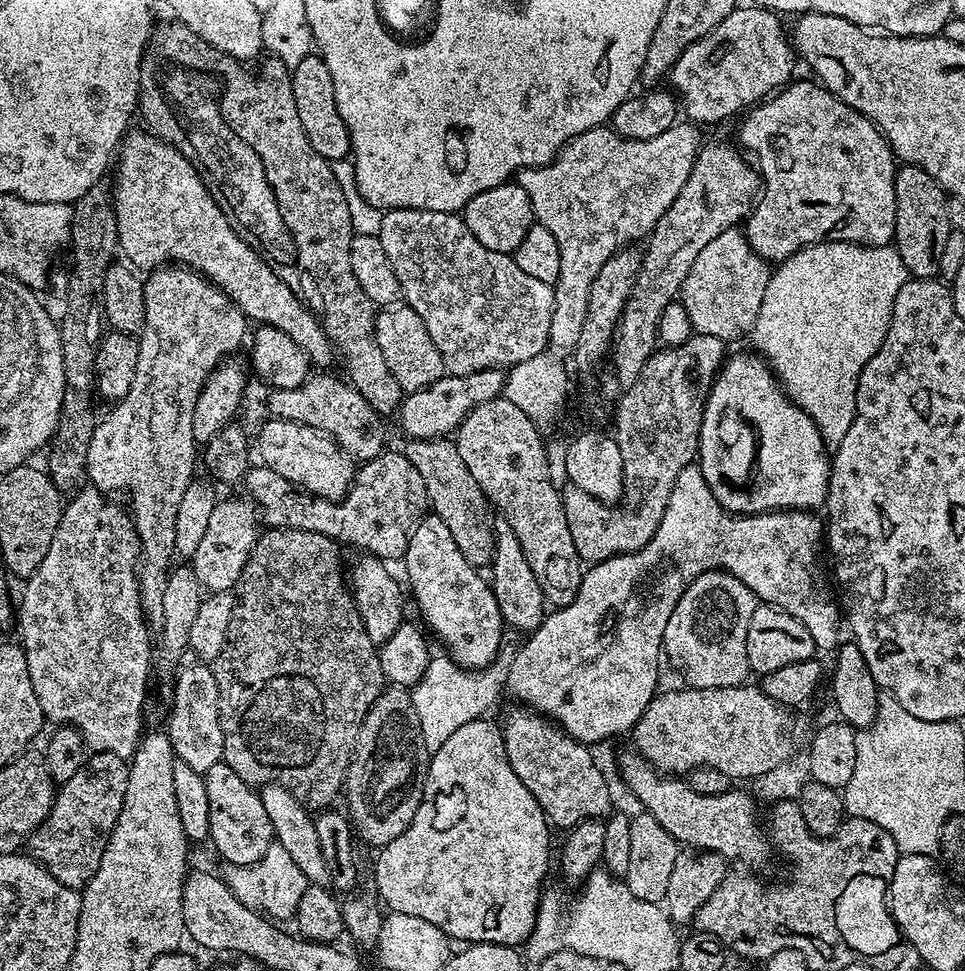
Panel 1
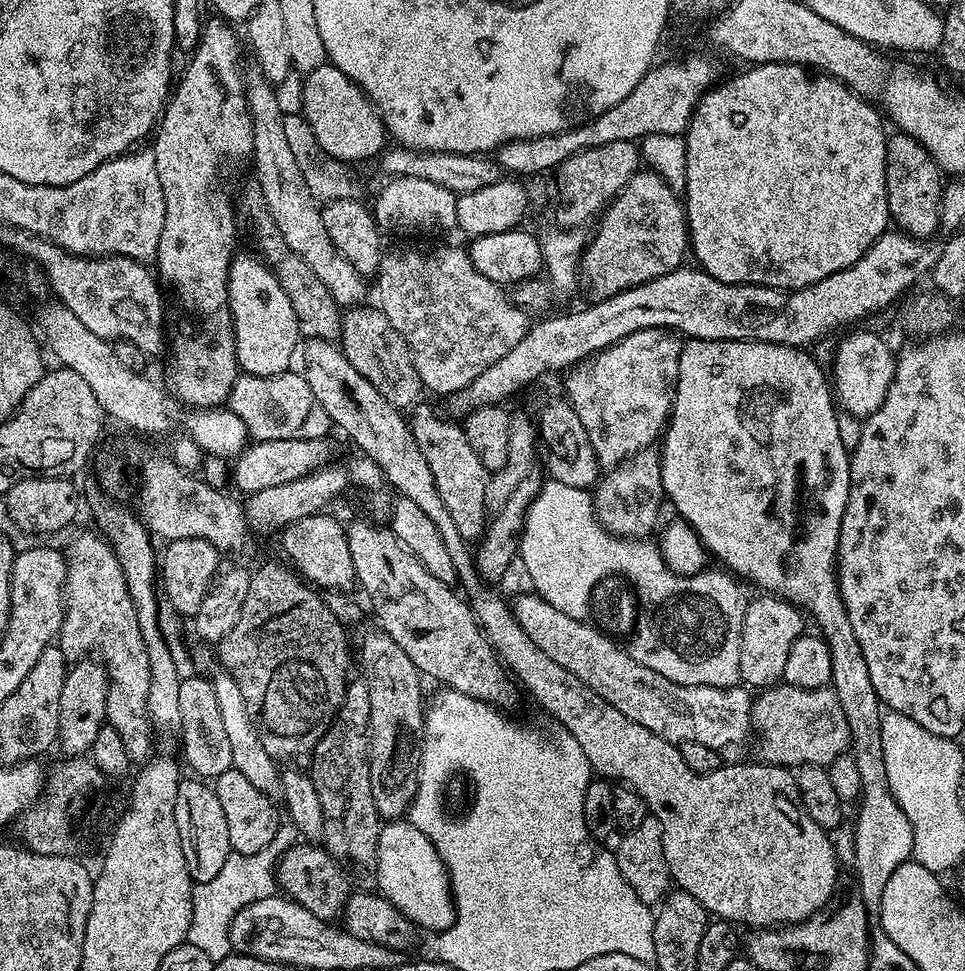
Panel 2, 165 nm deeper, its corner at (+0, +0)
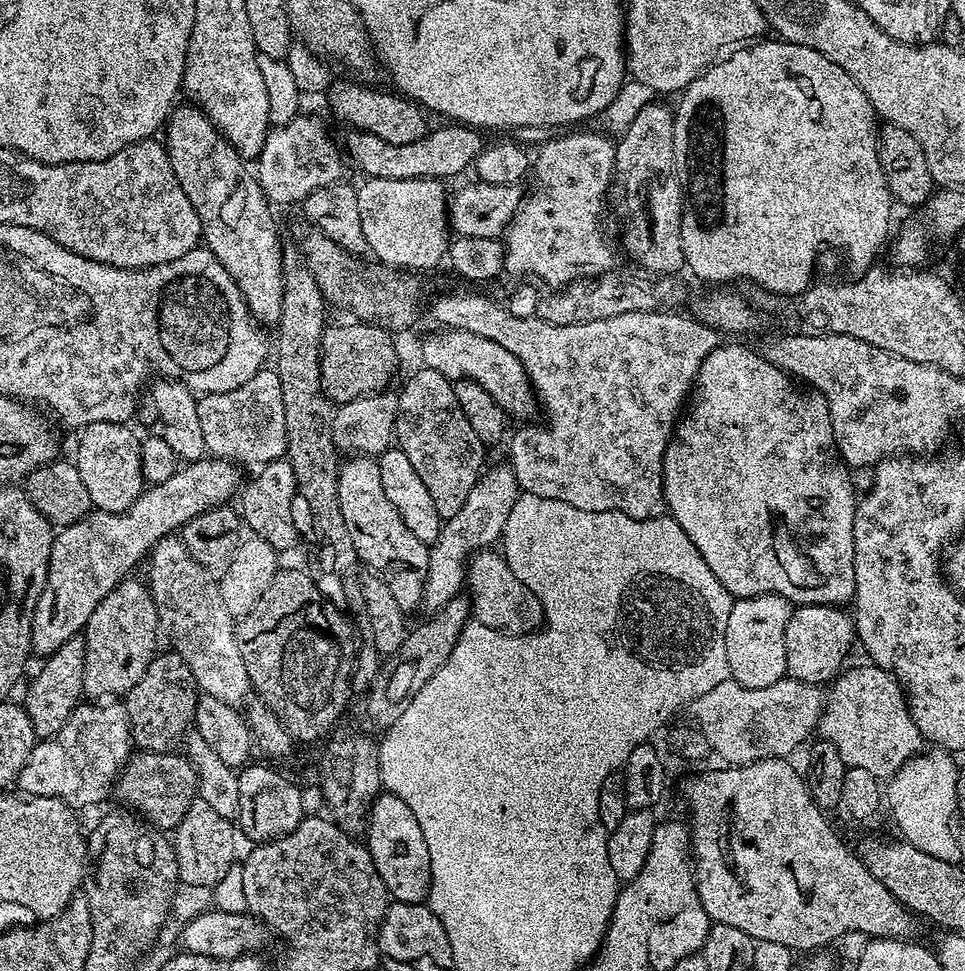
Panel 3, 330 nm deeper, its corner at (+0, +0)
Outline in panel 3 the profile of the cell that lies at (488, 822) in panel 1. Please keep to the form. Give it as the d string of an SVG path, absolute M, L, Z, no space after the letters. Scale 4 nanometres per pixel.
M392 792L376 797L367 819L366 847L374 858L374 866L388 888L393 901L402 904L422 904L430 890L430 854L426 850L426 838L422 838L422 826L416 824L410 806Z

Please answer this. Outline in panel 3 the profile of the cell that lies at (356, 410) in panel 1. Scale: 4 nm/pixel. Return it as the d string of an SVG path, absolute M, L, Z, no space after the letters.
M271 367L260 369L254 378L242 382L238 390L229 392L205 392L196 401L198 406L198 423L202 425L202 438L206 438L208 452L215 459L231 460L237 466L256 464L263 466L281 459L287 453L286 413L282 400L282 382L279 374Z

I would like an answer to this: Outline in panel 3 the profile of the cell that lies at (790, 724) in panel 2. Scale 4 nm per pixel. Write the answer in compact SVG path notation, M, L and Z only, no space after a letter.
M864 662L861 668L850 668L841 671L831 681L830 691L824 702L824 713L820 715L819 739L829 740L848 767L870 770L870 774L878 778L891 778L907 760L920 755L926 741L914 722L912 711L908 709L908 697L904 695L903 686L892 675L871 662Z

